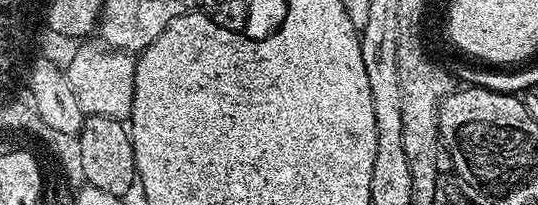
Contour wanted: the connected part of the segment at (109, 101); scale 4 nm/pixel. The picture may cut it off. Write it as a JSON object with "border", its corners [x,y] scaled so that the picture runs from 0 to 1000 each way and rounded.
{"border":[[[151,229],[130,293],[128,322],[123,317],[125,376],[156,551],[167,566],[210,571],[214,585],[234,590],[245,537],[253,288],[245,259],[184,234]]]}

